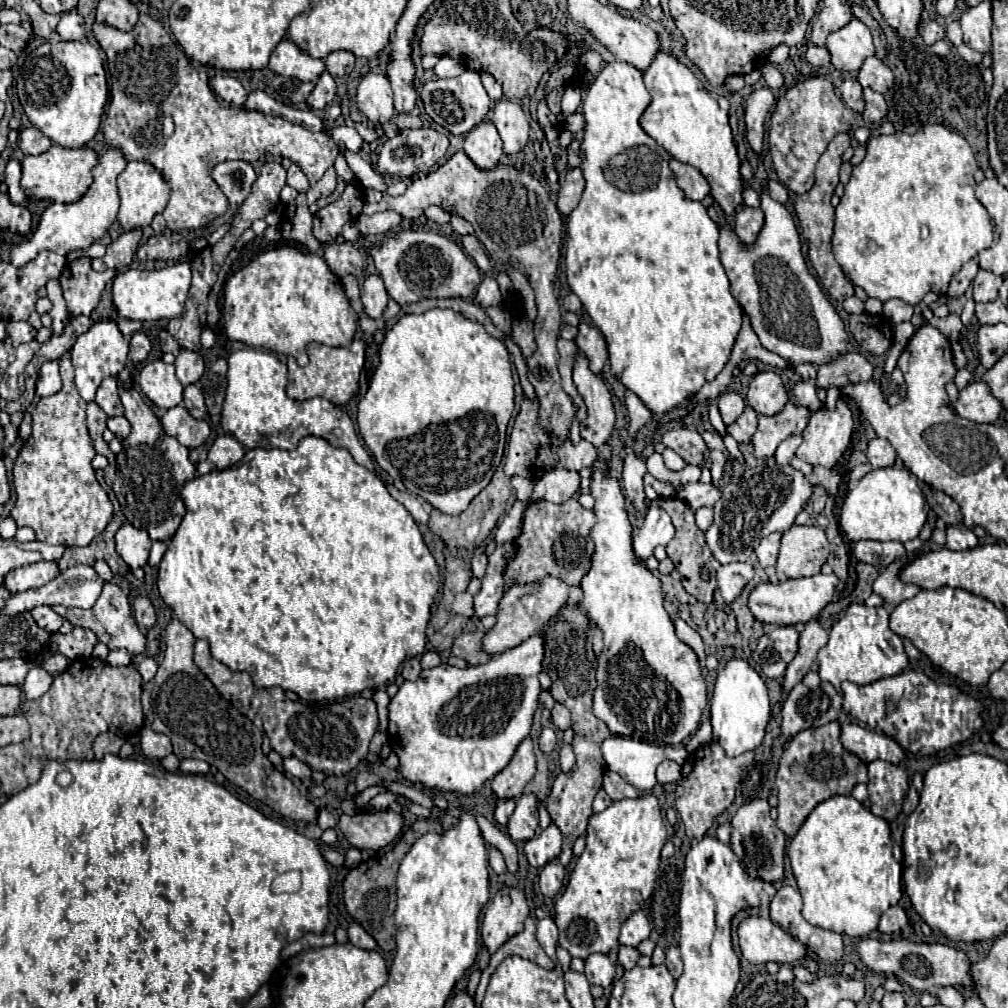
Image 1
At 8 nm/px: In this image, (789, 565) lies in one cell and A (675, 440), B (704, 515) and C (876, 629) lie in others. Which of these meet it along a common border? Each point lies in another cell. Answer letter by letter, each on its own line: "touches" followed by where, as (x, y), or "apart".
A: apart
B: apart
C: apart

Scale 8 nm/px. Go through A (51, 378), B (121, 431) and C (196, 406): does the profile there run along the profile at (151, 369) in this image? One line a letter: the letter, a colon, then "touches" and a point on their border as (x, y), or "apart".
A: apart
B: apart
C: touches (183, 394)

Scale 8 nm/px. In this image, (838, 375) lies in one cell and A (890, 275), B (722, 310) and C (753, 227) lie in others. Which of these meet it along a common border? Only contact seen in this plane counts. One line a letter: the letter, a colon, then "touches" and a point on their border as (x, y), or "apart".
A: apart
B: apart
C: apart

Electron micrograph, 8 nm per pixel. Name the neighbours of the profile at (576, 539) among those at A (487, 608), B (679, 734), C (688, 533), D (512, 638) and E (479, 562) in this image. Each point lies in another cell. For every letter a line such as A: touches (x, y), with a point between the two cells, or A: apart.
A: touches (506, 568)
B: touches (593, 548)
C: apart
D: touches (543, 578)
E: apart

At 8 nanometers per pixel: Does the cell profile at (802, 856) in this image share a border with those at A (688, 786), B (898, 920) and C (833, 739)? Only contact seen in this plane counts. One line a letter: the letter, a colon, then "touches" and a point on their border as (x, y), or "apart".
A: apart
B: touches (882, 915)
C: touches (816, 806)

